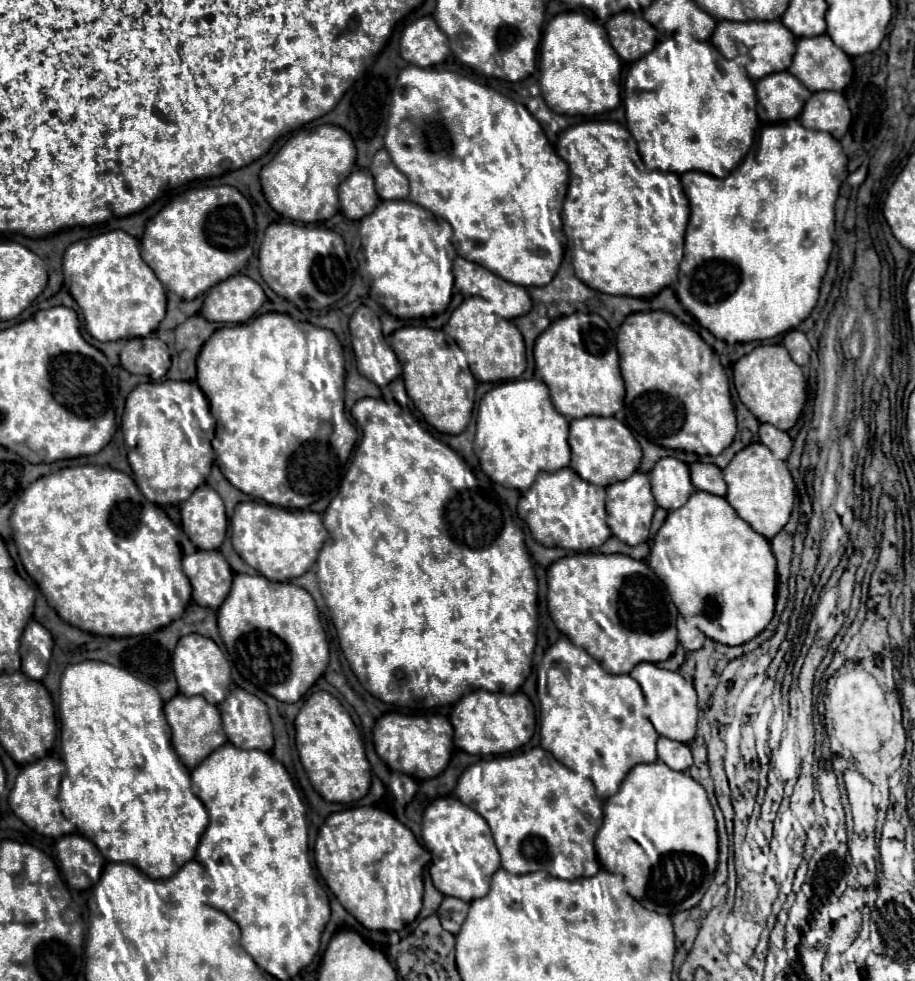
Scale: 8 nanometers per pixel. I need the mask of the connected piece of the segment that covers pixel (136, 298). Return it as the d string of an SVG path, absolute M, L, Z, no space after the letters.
M121 229L69 245L63 255L63 275L83 311L89 335L97 341L147 337L165 317L165 287L141 259L139 241Z

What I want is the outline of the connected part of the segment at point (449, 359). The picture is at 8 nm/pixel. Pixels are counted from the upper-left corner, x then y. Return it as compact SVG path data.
M401 327L387 337L387 343L397 353L403 365L402 378L407 395L423 413L425 421L441 433L461 433L473 413L477 381L469 369L463 369L447 345L445 333L429 327Z

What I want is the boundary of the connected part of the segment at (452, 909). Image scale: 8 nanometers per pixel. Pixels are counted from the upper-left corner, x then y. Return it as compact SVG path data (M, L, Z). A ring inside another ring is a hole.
M445 897L441 907L437 909L437 915L441 919L443 929L457 935L461 931L461 925L463 925L465 917L467 917L467 911L469 911L469 903L459 901L457 897Z

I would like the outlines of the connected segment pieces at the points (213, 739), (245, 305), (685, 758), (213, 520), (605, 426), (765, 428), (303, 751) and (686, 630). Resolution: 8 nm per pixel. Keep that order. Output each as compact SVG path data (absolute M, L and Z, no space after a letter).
M177 693L171 701L165 703L165 715L171 727L171 743L175 753L179 755L179 759L185 763L187 769L193 769L195 765L199 765L199 761L203 761L203 757L207 757L211 751L215 751L217 747L221 747L227 737L223 733L221 727L221 713L215 705L207 703L203 697L185 697L181 693Z
M233 275L211 287L201 315L215 323L245 323L263 305L265 293L259 283L247 275Z
M659 737L657 755L659 755L659 761L663 761L673 771L687 771L693 765L689 747L685 743L679 743L667 737Z
M209 485L195 489L195 493L181 503L181 527L198 549L219 549L227 531L225 505L219 493Z
M581 417L573 419L569 428L571 469L593 485L613 485L631 477L641 463L641 447L631 430L615 417Z
M763 423L763 425L759 427L759 439L761 439L763 445L767 445L767 447L771 449L771 453L773 453L775 457L779 457L779 459L783 459L783 461L789 457L791 447L793 447L793 441L791 441L791 437L789 437L785 431L775 429L773 425Z
M315 691L301 707L295 719L295 745L299 759L315 791L331 803L353 803L367 795L371 785L371 767L363 751L357 727L345 707L327 691Z
M683 617L677 619L677 629L679 629L679 641L681 641L681 645L687 651L695 651L695 649L701 649L703 647L703 643L705 643L707 637L697 627L687 625Z

